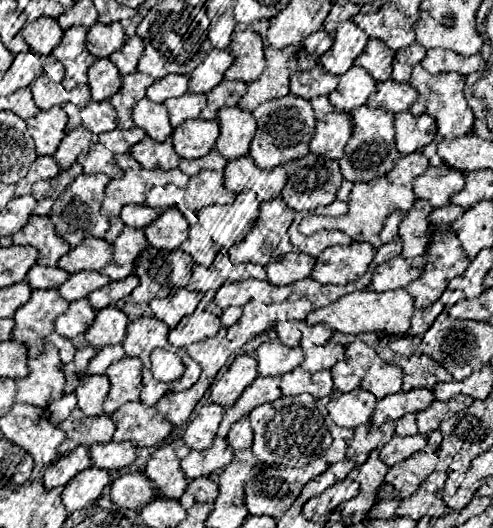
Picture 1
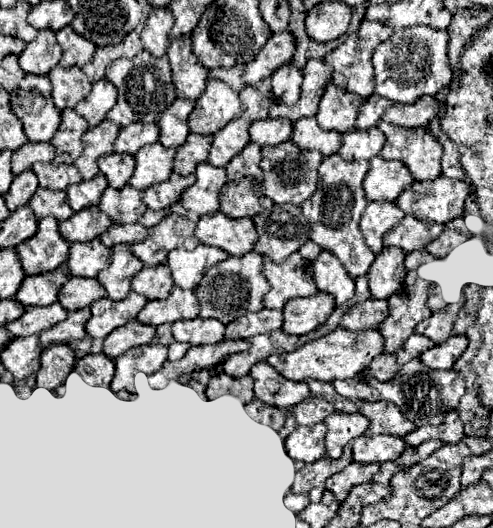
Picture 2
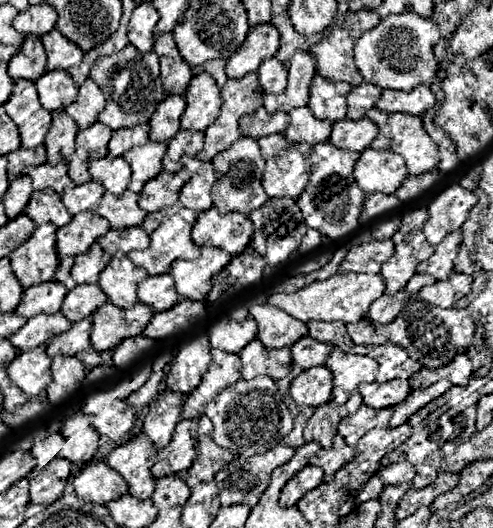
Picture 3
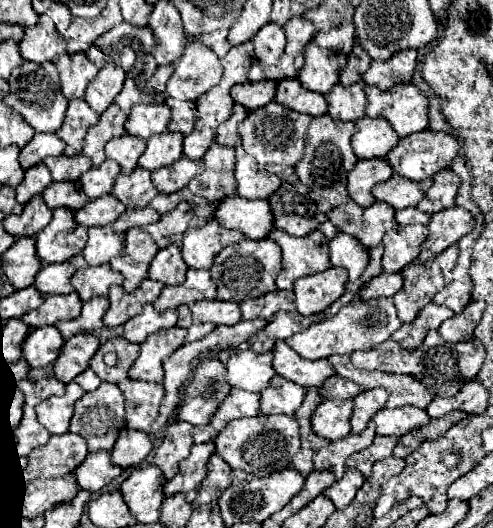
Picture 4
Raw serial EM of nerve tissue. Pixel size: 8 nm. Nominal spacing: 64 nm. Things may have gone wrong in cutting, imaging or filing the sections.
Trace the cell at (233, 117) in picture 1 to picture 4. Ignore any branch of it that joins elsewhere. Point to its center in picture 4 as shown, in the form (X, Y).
(217, 182)

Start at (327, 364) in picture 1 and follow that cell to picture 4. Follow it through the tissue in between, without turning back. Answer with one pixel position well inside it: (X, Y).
(288, 365)

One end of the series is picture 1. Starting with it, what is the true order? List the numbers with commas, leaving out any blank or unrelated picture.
1, 3, 2, 4

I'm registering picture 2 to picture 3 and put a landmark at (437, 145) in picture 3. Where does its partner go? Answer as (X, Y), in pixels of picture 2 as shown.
(440, 154)

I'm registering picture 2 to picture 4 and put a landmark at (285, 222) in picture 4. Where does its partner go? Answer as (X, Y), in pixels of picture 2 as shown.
(273, 242)

